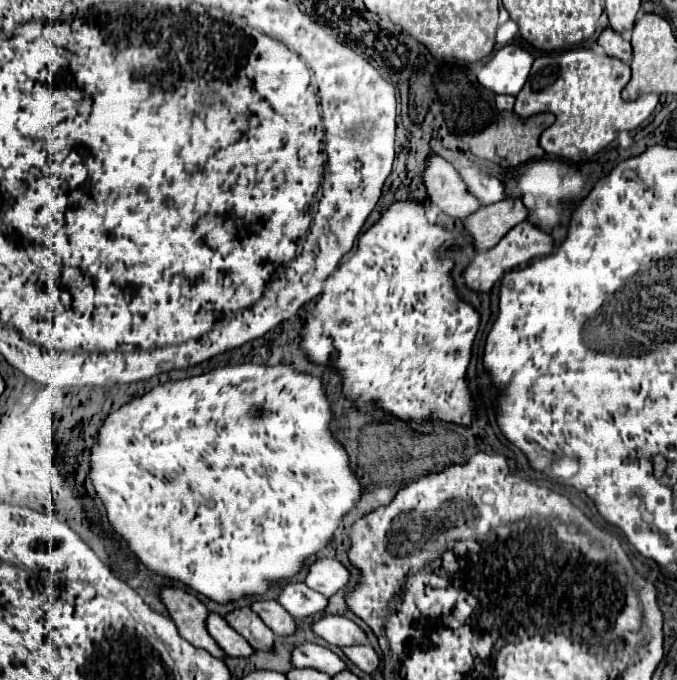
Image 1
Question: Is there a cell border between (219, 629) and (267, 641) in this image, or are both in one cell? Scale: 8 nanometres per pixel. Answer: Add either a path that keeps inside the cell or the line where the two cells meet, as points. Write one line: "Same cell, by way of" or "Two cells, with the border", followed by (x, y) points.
Two cells, with the border (224, 616), (227, 624), (243, 636), (247, 642), (250, 642), (257, 652)

